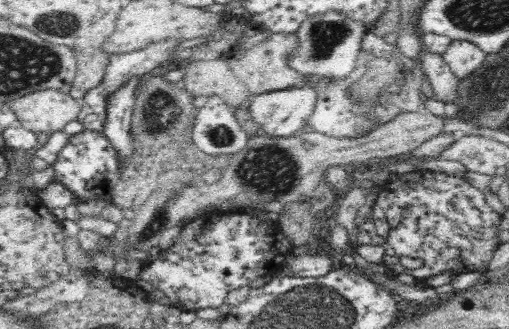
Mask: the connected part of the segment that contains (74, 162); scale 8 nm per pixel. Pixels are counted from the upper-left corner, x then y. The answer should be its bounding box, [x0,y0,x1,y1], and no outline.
[49,130,121,204]

